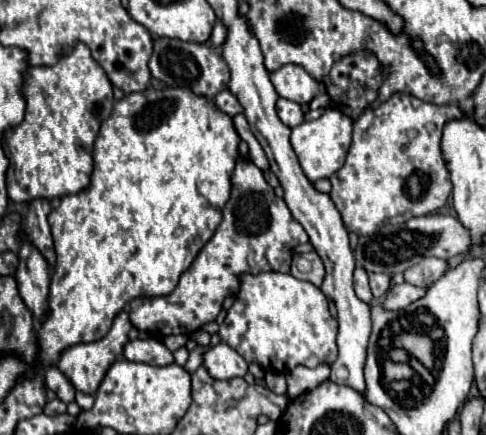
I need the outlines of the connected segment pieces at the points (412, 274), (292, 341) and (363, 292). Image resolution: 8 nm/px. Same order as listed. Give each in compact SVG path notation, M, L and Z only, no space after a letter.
M427 258L421 260L419 264L411 266L405 272L405 282L413 284L413 286L421 286L421 288L429 288L435 280L439 280L439 276L443 276L443 272L447 272L447 262L443 258Z
M243 274L237 300L229 308L219 336L247 362L281 374L287 374L299 364L309 368L321 362L333 364L337 356L337 320L329 312L327 298L317 286L297 280L291 274Z
M355 268L355 294L359 300L363 302L371 302L373 294L369 290L369 282L367 282L367 274L363 272L363 268Z

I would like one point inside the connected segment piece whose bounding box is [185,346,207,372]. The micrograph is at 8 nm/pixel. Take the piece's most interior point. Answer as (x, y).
(196, 357)

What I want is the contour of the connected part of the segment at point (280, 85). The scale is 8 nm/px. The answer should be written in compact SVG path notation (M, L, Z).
M287 64L277 72L271 72L271 82L281 98L293 100L297 104L309 104L321 90L321 82L309 76L303 68Z

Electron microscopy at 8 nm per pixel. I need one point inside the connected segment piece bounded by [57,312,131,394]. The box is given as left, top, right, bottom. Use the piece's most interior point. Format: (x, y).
(85, 365)

